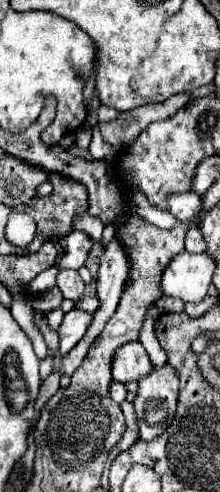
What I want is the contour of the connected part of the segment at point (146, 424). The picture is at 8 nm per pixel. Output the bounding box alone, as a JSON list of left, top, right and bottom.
[134,363,178,439]

